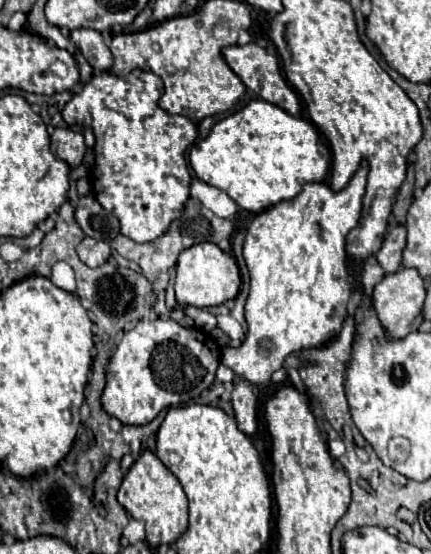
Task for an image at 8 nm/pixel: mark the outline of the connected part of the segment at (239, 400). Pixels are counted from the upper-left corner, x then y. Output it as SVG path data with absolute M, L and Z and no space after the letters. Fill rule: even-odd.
M234 381L232 405L234 405L238 429L244 435L254 435L258 431L258 397L250 383Z

